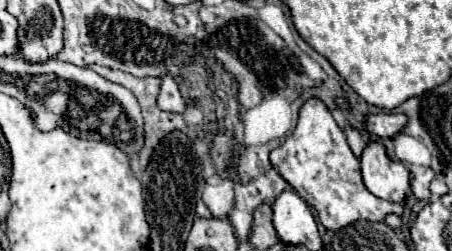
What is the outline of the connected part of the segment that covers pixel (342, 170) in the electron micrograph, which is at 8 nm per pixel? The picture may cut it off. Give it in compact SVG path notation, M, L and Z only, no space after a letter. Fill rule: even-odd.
M311 98L301 106L295 132L271 150L271 164L293 190L315 208L321 224L329 230L339 230L357 220L383 220L389 212L403 214L403 204L385 202L365 188L359 160L353 156L343 130L321 100Z

